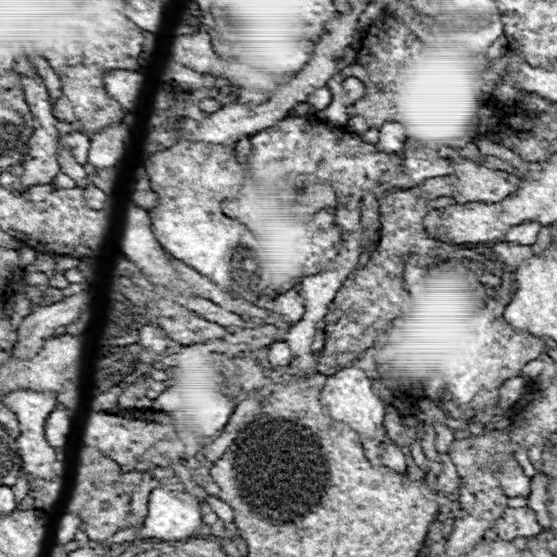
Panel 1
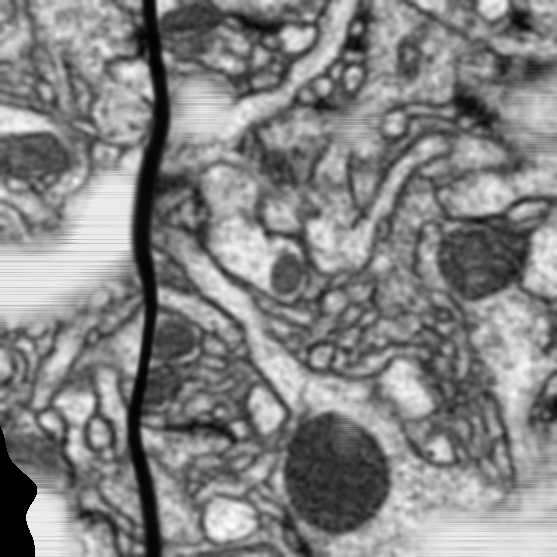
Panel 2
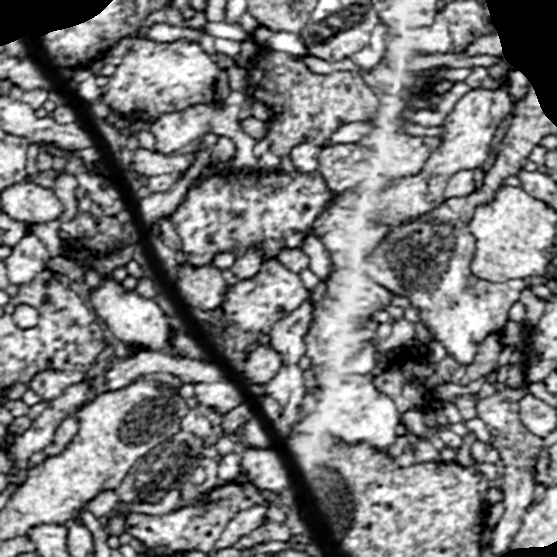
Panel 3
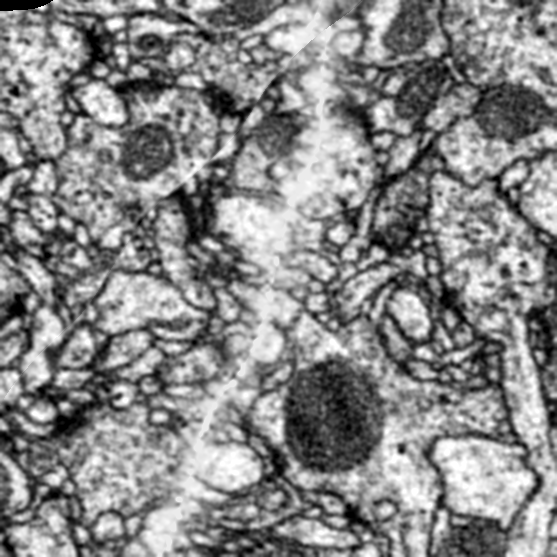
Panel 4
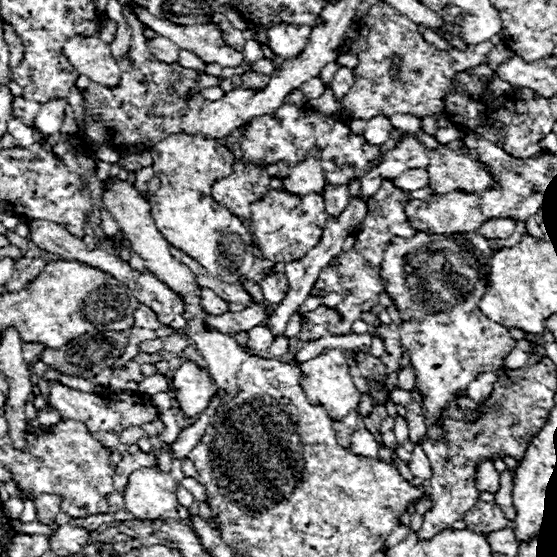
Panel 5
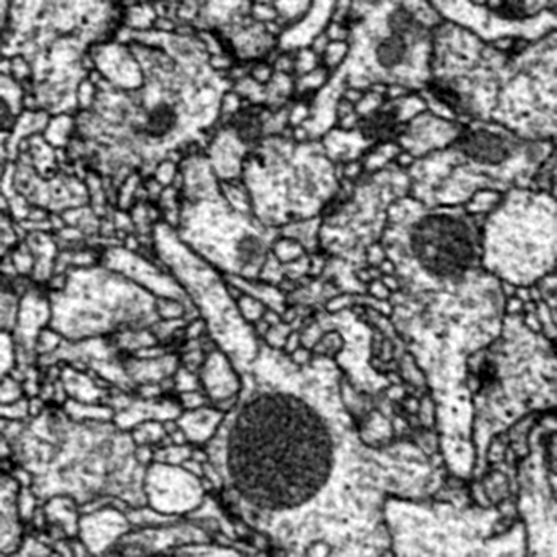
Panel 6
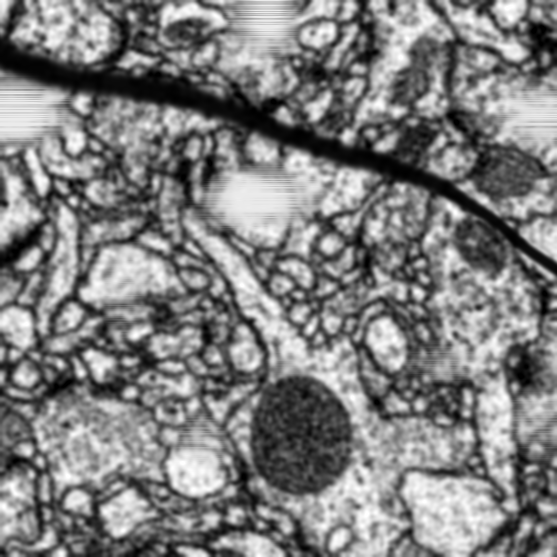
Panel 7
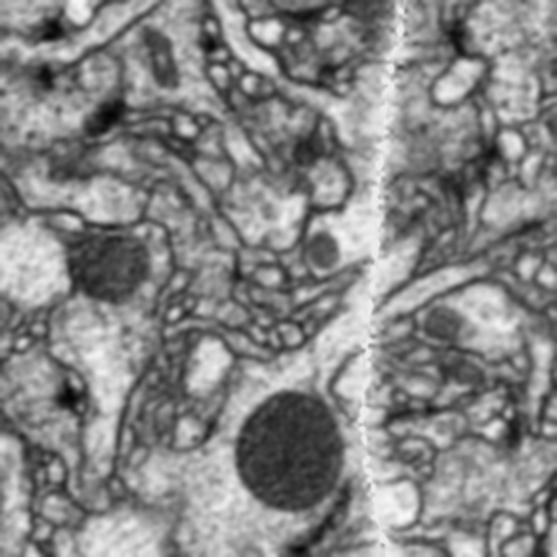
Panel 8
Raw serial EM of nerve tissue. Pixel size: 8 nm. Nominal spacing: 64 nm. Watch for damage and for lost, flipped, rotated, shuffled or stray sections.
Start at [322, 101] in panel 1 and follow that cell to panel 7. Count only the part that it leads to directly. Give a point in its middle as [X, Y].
[323, 102]

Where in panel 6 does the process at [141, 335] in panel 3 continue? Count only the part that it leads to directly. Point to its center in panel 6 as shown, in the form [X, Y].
[294, 468]

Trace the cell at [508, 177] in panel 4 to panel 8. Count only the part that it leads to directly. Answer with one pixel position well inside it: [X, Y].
[64, 221]

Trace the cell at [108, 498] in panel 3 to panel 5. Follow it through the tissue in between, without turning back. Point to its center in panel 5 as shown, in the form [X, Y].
[31, 352]

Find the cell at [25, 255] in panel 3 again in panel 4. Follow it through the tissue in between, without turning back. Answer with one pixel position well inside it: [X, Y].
[45, 182]

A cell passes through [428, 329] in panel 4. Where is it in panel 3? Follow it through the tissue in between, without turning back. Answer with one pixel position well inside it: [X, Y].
[356, 411]

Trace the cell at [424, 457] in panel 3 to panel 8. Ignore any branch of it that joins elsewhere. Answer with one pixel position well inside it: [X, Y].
[187, 431]

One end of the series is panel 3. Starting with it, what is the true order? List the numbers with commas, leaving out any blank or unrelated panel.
3, 1, 5, 2, 8, 6, 7, 4

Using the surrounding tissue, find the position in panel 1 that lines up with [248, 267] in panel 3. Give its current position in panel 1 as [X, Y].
[304, 213]

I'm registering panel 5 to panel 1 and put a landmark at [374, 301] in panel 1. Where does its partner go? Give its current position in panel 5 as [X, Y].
[353, 289]

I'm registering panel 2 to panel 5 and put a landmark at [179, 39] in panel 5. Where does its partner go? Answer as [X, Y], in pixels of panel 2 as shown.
[185, 51]

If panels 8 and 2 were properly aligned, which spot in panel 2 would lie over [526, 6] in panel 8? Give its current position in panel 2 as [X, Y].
[66, 14]

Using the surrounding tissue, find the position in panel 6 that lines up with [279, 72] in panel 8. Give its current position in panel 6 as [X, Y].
[278, 48]

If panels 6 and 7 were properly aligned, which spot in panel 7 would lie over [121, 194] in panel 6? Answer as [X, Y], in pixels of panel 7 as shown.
[145, 167]

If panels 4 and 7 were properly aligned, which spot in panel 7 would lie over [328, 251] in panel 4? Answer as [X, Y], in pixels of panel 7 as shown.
[319, 258]

